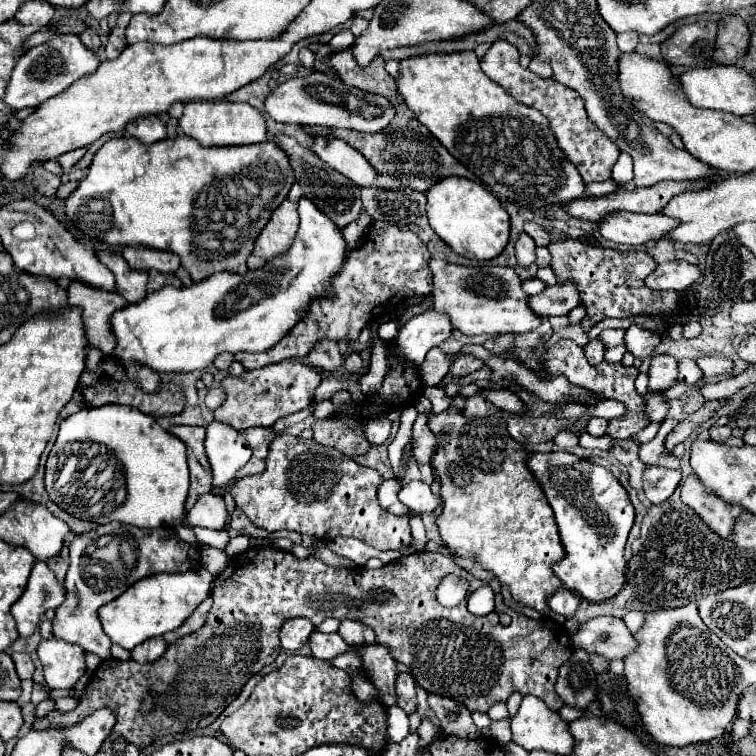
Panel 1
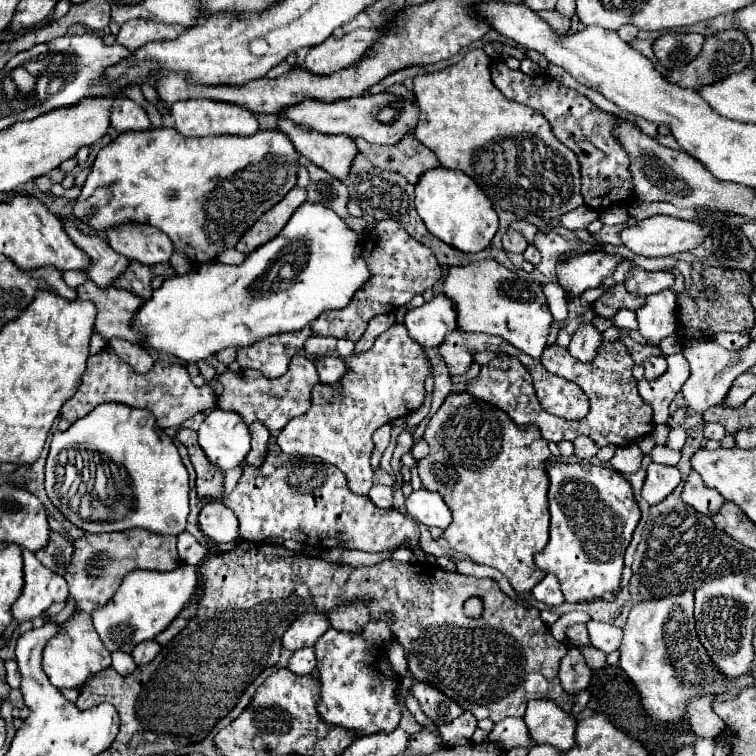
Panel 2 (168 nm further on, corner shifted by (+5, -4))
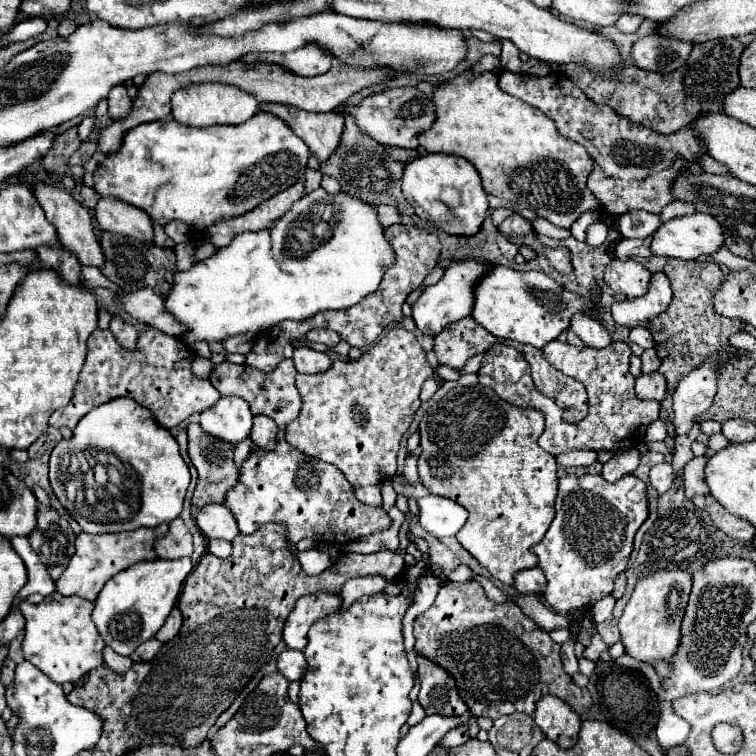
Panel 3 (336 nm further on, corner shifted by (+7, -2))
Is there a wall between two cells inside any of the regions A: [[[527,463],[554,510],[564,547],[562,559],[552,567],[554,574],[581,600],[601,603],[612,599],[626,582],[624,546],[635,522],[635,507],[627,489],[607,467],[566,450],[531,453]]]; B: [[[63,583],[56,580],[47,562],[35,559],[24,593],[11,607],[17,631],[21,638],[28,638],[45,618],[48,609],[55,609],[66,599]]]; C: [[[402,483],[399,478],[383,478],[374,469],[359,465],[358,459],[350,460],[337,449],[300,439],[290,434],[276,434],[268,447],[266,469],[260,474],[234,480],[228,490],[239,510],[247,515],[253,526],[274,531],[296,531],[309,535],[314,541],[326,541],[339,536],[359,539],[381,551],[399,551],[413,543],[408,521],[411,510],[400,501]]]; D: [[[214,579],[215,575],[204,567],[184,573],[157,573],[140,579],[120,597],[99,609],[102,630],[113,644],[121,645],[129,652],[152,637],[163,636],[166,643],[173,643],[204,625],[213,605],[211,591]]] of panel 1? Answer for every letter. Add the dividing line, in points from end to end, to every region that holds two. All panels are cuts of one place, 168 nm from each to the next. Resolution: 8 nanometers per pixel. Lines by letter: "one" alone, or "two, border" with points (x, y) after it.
A: one
B: one
C: two, border (383, 480), (376, 489), (378, 502), (387, 510), (399, 515), (405, 513), (409, 516)
D: two, border (210, 596), (178, 626), (163, 636)

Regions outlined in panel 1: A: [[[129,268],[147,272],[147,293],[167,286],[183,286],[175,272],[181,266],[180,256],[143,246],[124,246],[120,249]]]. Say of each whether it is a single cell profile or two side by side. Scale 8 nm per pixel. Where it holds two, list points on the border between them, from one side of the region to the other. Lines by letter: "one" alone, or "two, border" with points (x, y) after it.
A: two, border (147, 272), (150, 269), (161, 272), (174, 272)

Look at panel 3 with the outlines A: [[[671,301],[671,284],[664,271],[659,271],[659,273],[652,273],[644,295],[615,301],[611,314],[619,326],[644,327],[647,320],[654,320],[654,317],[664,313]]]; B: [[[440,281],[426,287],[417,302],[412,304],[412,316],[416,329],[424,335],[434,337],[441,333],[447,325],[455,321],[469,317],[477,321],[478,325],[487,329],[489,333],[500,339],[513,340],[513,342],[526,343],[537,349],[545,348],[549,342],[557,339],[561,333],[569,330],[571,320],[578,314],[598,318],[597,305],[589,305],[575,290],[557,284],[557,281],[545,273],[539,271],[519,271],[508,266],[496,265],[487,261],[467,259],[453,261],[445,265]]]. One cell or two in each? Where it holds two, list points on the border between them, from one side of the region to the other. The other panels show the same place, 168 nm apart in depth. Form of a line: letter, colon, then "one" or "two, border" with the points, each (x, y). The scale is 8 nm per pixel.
A: one
B: two, border (492, 264), (473, 288), (473, 306), (470, 317)

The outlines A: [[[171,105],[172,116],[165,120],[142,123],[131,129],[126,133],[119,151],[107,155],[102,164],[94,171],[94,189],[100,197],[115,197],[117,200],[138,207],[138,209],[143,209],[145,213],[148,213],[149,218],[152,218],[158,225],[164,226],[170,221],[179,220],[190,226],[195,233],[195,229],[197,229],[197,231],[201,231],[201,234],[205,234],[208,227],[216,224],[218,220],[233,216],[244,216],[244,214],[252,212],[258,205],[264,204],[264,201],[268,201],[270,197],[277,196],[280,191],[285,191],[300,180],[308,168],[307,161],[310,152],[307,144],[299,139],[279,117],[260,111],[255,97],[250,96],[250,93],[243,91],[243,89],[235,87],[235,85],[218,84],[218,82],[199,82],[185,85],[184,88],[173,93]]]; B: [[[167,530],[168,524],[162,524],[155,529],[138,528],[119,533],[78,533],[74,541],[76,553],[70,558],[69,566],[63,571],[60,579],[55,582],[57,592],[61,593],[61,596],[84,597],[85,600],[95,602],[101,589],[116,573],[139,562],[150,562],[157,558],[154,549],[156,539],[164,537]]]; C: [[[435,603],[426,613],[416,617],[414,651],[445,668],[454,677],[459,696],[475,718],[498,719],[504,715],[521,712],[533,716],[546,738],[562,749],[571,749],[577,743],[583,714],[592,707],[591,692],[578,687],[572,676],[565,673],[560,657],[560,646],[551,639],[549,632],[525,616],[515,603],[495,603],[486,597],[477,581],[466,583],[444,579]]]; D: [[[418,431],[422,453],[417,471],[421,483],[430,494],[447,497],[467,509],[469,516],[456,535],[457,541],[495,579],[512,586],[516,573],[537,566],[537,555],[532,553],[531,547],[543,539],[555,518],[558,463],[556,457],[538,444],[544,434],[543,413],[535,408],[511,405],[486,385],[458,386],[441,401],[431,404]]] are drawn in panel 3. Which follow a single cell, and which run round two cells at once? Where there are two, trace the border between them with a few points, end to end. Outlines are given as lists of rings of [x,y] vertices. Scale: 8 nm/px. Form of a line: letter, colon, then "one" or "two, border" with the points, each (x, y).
A: two, border (259, 111), (239, 124), (219, 124), (207, 127), (194, 127), (184, 124), (171, 116)
B: one
C: two, border (532, 715), (536, 703), (545, 694), (553, 694), (561, 698), (580, 717)
D: one

